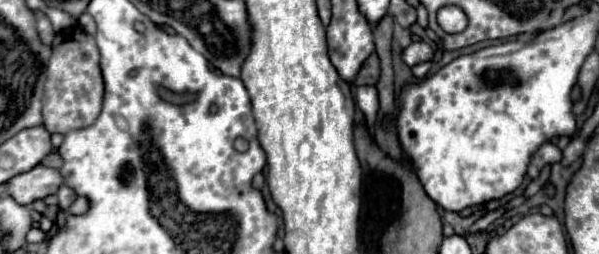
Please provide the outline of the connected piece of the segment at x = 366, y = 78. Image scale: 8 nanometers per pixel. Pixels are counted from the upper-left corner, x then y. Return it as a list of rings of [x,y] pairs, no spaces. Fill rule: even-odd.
[[[372,52],[364,60],[364,64],[362,64],[360,72],[356,74],[356,78],[352,80],[352,84],[354,86],[374,86],[378,82],[378,76],[380,76],[380,60],[378,60],[376,52]]]

